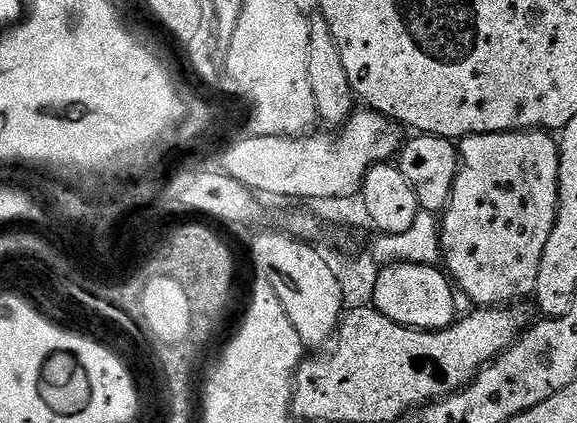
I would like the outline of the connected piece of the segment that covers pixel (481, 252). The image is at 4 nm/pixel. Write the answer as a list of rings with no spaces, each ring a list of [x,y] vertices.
[[[550,132],[475,133],[458,142],[459,170],[451,198],[441,214],[441,261],[450,280],[475,307],[507,307],[535,291],[541,255],[553,235],[559,206],[559,143]]]

